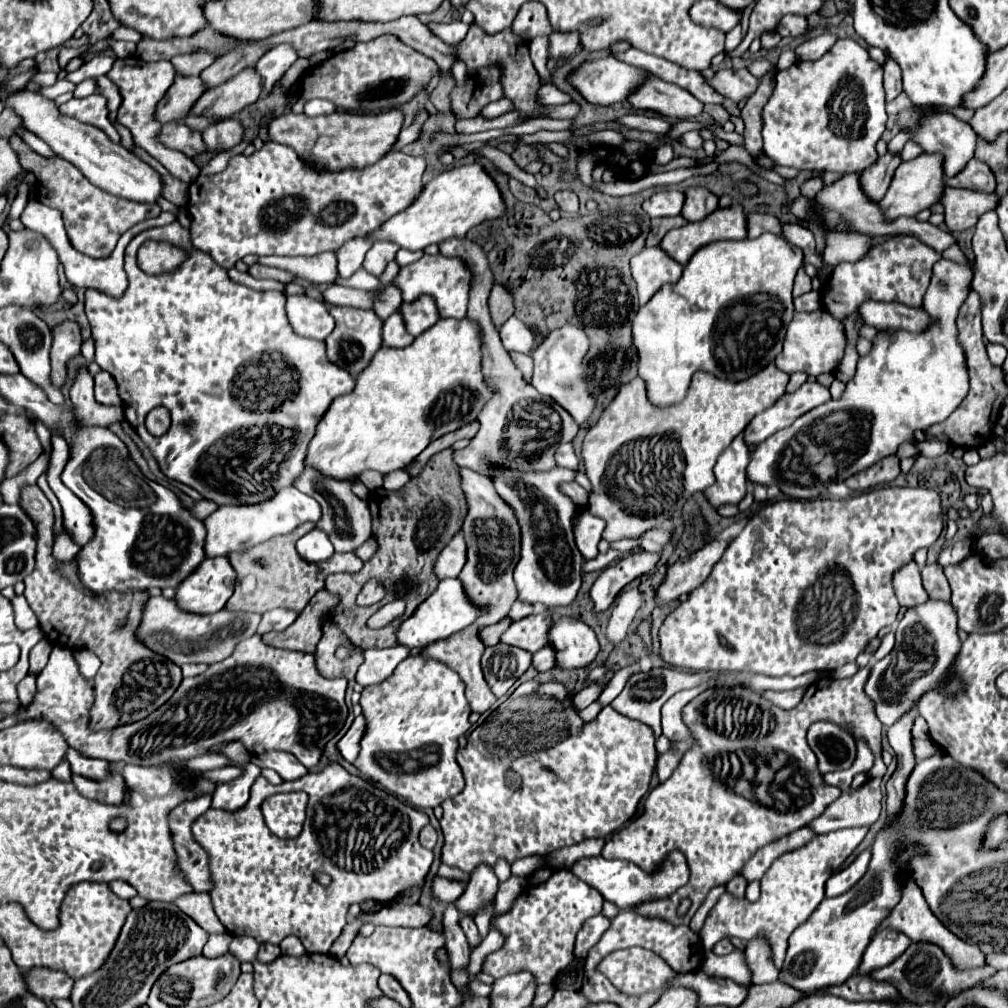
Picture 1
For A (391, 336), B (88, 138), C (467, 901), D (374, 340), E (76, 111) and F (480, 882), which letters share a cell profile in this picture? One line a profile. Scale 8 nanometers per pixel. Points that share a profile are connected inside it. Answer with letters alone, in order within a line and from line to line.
A
B
C F
D
E

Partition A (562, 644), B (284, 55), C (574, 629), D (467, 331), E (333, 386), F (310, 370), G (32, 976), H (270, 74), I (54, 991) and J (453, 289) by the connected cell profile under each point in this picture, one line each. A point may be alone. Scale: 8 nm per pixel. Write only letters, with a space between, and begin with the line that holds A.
A C
B H
D
E F
G I
J

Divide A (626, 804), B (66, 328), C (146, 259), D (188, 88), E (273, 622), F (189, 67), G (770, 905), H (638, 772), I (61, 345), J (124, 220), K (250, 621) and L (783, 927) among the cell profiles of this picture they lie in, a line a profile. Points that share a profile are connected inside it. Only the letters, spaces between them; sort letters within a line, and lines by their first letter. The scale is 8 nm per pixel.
A H
B I
C
D
E
F
G L
J
K

